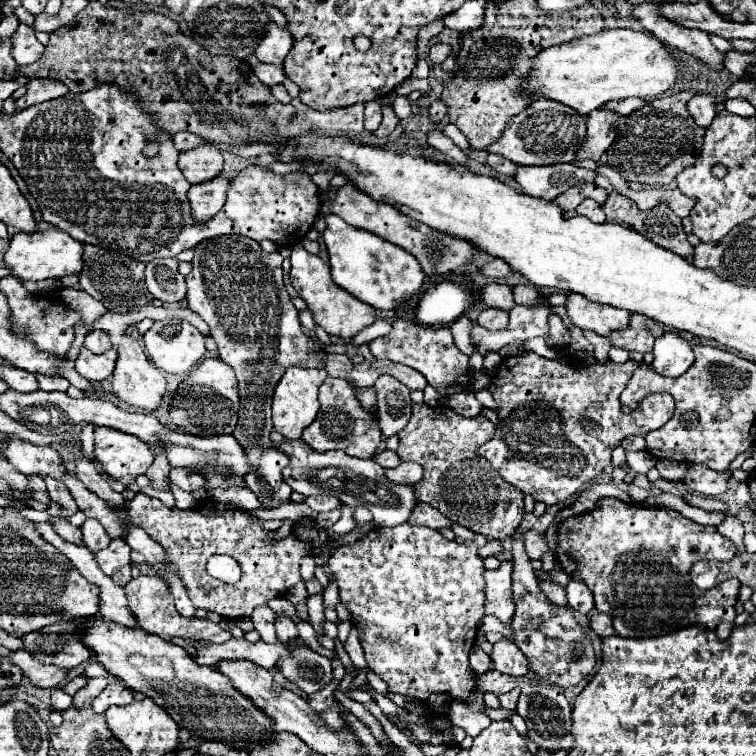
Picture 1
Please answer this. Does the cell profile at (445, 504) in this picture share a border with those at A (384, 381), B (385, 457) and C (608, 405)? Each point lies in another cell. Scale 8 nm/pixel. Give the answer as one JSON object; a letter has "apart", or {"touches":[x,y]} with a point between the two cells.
{"A":{"touches":[408,420]},"B":{"touches":[399,456]},"C":{"touches":[493,465]}}

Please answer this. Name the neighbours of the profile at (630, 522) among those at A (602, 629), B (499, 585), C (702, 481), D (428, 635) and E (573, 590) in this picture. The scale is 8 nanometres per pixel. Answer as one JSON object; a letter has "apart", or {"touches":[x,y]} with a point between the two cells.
{"A":{"touches":[611,618]},"B":"apart","C":"apart","D":"apart","E":{"touches":[588,587]}}

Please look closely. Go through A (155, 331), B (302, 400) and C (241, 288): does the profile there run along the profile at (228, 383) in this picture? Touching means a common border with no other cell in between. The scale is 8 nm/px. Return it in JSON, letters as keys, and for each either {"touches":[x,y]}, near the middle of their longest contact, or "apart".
{"A":{"touches":[192,368]},"B":"apart","C":{"touches":[238,389]}}

